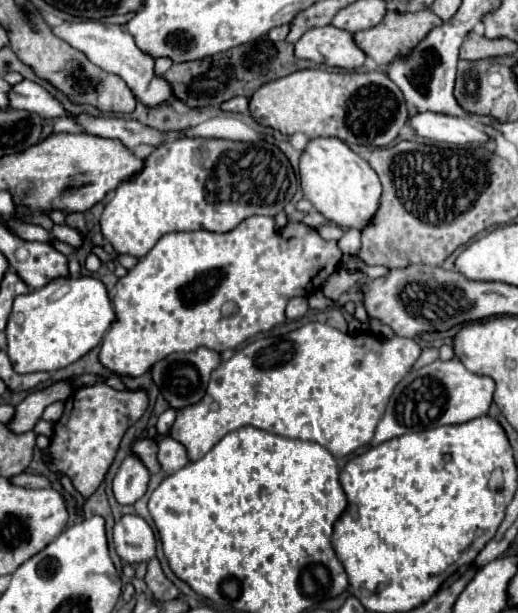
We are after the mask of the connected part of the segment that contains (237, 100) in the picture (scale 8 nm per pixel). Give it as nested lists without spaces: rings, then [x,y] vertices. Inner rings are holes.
[[[234,97],[222,105],[224,111],[234,111],[234,113],[246,113],[248,111],[248,99],[246,97]]]

